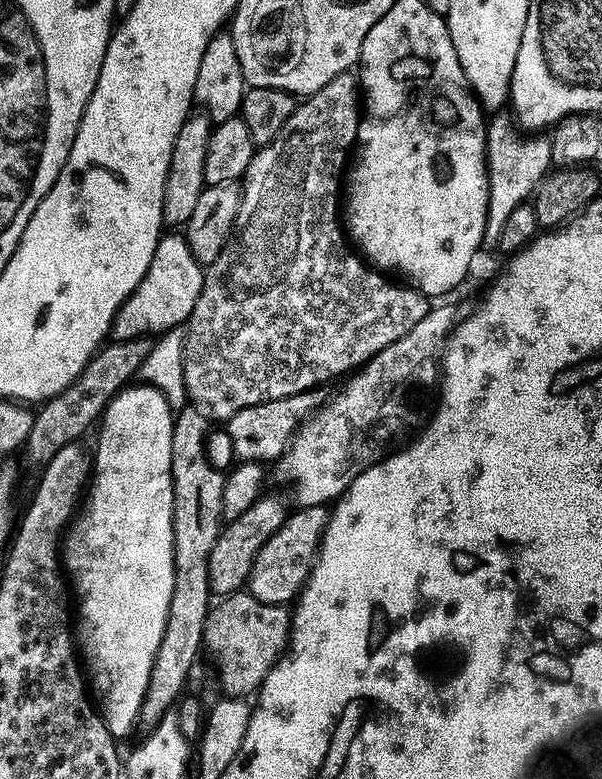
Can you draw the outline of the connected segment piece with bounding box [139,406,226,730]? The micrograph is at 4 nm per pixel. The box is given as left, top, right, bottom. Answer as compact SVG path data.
M185 406L175 413L172 421L172 481L174 482L174 534L176 535L176 585L174 586L174 594L172 595L172 601L170 602L170 614L168 615L168 621L166 622L166 630L164 631L164 637L160 643L160 649L156 655L156 662L152 667L152 674L150 676L150 682L148 683L148 690L146 692L146 698L142 704L142 710L140 711L139 723L145 724L145 729L151 730L160 723L160 719L167 712L173 711L174 705L181 699L184 687L188 684L188 675L192 672L192 667L196 664L196 659L199 658L200 652L202 656L202 645L204 643L204 627L208 624L208 614L210 611L210 603L208 604L208 596L213 595L213 590L208 585L208 575L210 574L210 552L214 550L214 544L218 542L220 537L220 529L224 527L225 521L223 516L223 490L225 482L225 473L219 472L214 465L208 461L208 448L204 443L208 440L208 424L210 425L210 417L203 408L199 406Z

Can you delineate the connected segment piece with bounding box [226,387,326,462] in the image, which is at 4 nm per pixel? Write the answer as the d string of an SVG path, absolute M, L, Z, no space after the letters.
M323 387L311 388L286 398L274 398L270 402L258 402L238 410L226 421L228 436L232 439L232 448L236 451L237 461L275 462L287 450L293 436L300 431L305 420L316 415L326 403Z

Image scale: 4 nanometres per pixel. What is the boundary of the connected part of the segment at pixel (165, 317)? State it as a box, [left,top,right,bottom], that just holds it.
[112,235,205,340]

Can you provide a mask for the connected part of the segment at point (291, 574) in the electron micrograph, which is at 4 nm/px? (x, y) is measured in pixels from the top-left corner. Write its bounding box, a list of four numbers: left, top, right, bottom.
[246,504,329,606]

